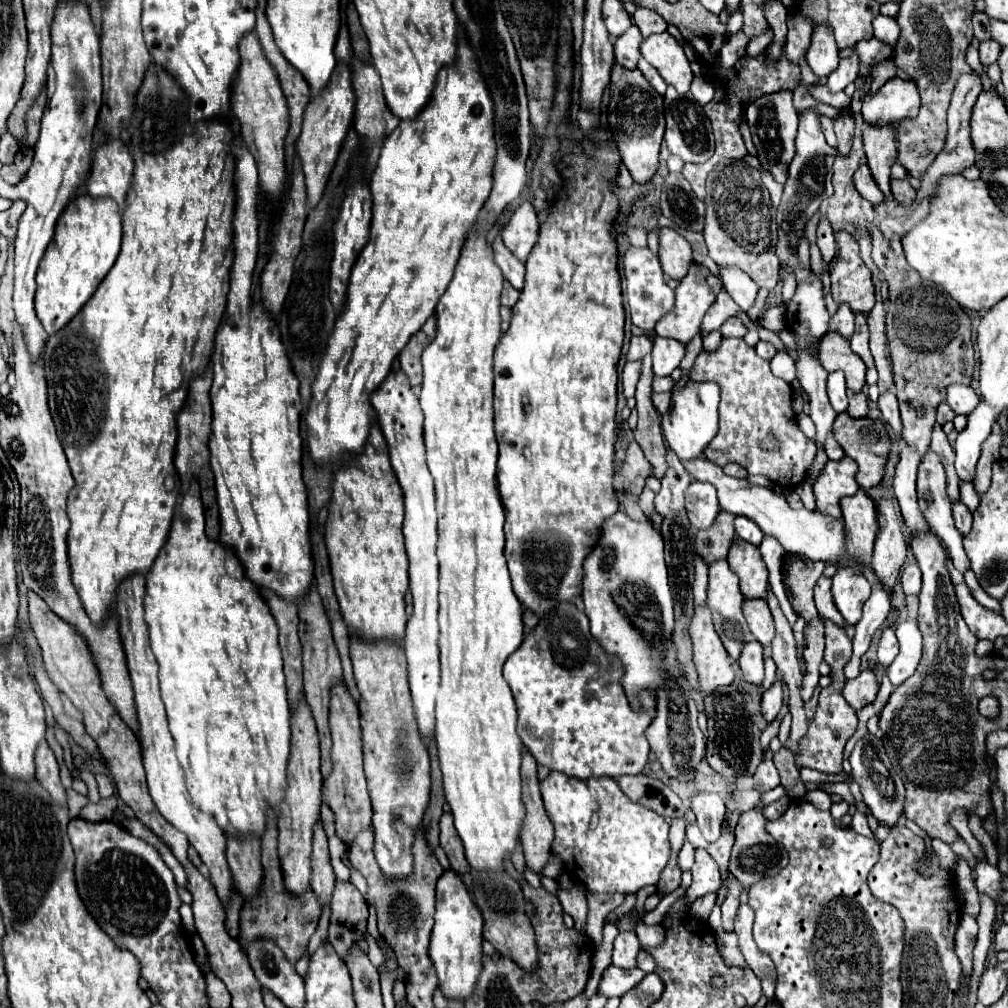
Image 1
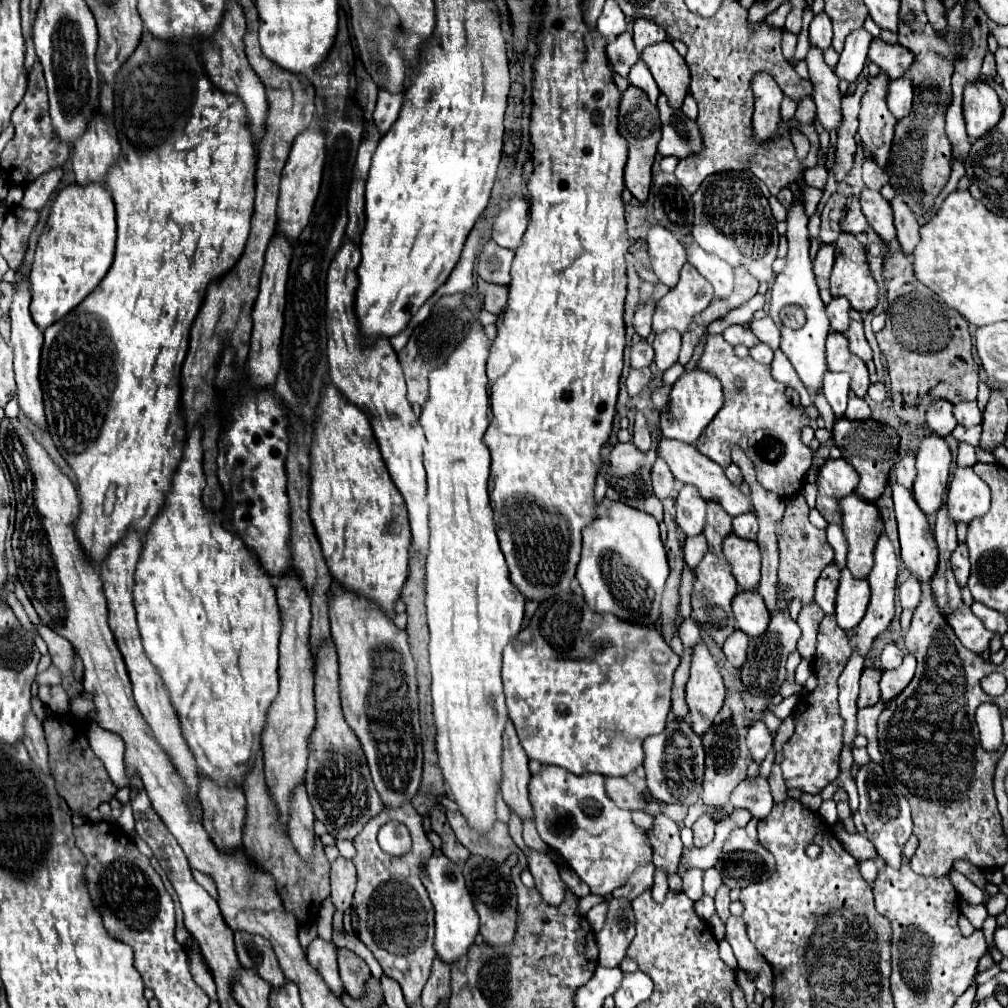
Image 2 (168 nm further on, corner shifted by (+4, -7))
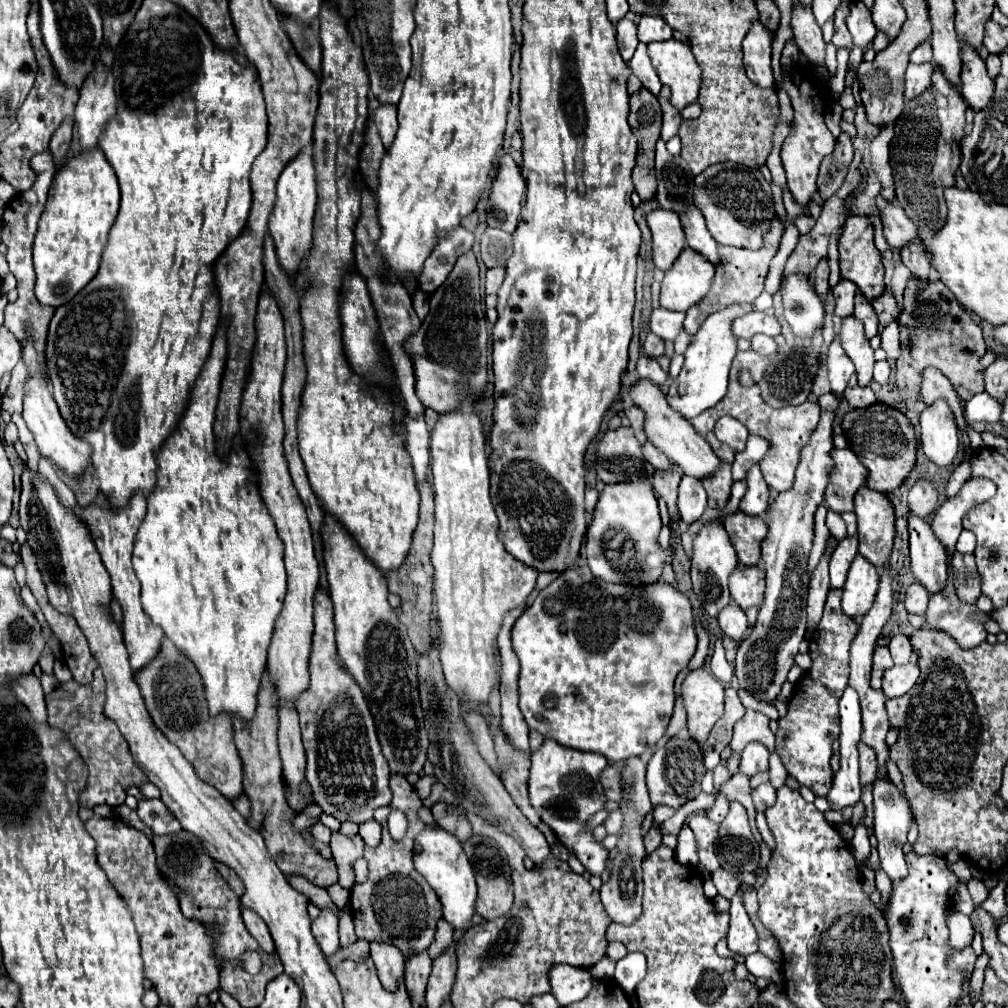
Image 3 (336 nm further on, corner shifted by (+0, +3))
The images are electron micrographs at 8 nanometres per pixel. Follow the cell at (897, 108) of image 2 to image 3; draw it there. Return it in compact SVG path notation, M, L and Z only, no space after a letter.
M926 62L926 64L910 64L906 70L906 100L912 100L916 96L920 96L924 90L930 88L932 82L932 72L934 72L934 64Z

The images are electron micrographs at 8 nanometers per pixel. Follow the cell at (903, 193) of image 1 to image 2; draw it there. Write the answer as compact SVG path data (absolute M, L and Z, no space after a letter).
M894 196L894 200L890 200L890 206L894 210L896 240L900 242L900 248L910 254L914 250L914 246L918 244L918 240L920 240L916 216L912 214L912 210L908 208L908 204L900 196Z

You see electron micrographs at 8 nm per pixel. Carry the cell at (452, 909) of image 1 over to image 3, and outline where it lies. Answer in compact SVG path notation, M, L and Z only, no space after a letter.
M428 826L414 840L414 868L424 876L424 880L434 888L436 896L442 902L442 914L454 928L464 928L472 920L474 902L476 902L476 880L470 868L470 862L462 850L462 844L456 836L446 832L440 826Z

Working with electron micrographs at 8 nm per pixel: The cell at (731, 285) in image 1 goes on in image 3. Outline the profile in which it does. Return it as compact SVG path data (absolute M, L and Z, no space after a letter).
M692 206L692 208L688 208L688 212L684 212L684 216L680 216L680 222L682 222L684 234L686 234L688 246L698 250L700 254L704 254L712 264L716 264L718 262L718 244L716 244L716 240L712 240L702 212L696 206Z

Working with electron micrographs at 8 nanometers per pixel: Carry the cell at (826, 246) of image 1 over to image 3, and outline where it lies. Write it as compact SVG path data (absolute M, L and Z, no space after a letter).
M822 260L818 266L816 266L816 272L814 272L814 288L818 292L818 296L826 298L828 294L828 276L830 276L830 268L828 268L828 262Z

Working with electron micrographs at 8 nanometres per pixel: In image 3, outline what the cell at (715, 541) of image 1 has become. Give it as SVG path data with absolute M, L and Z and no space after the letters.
M720 464L720 472L714 472L712 476L706 476L702 480L704 490L708 492L708 506L722 510L724 504L730 498L730 486L732 486L732 474L730 474L730 464Z

